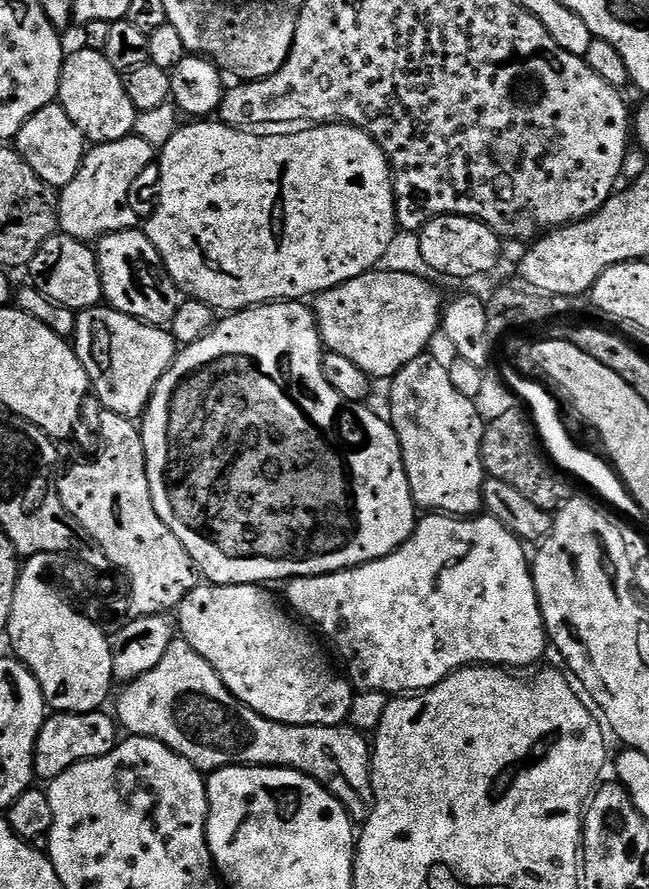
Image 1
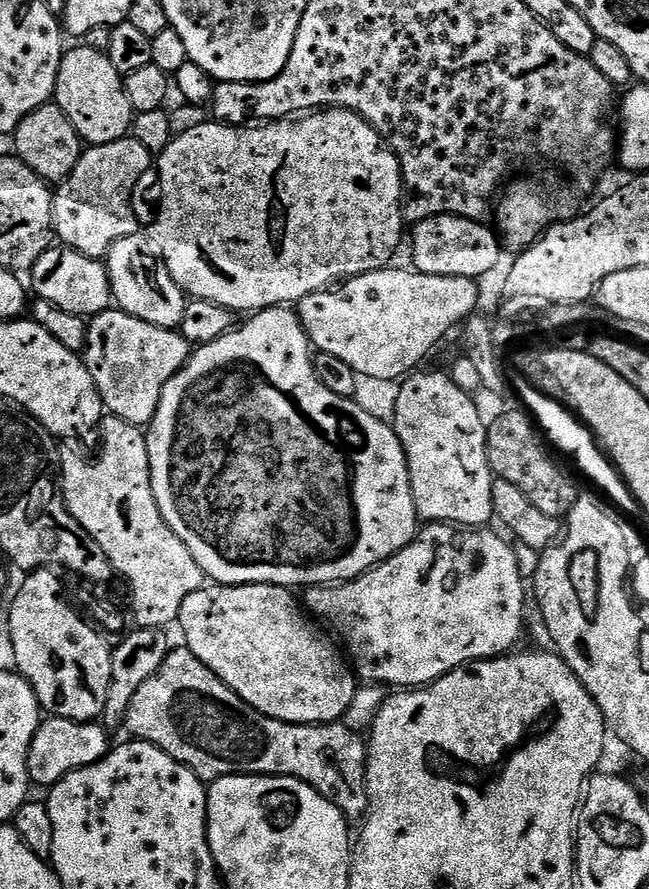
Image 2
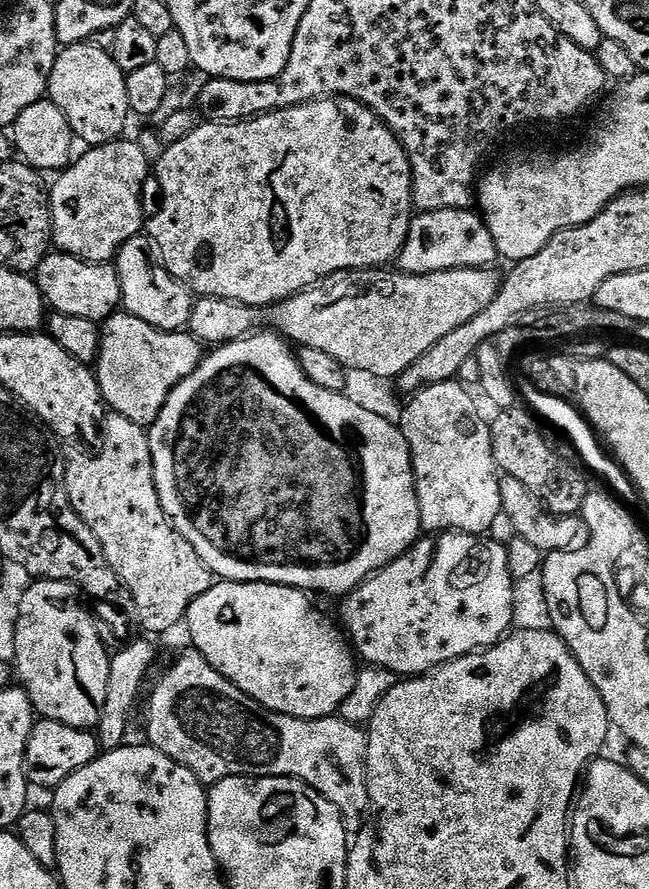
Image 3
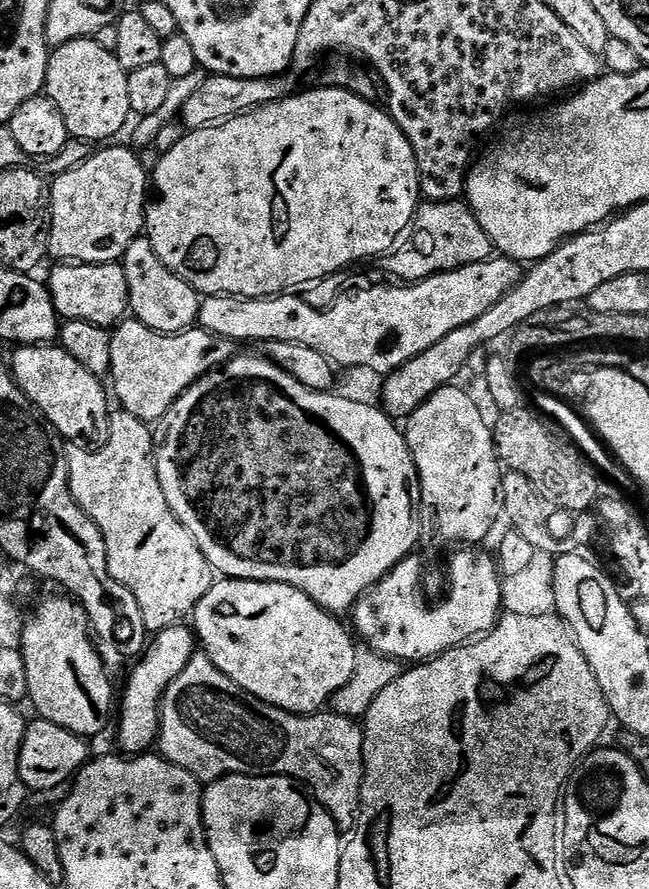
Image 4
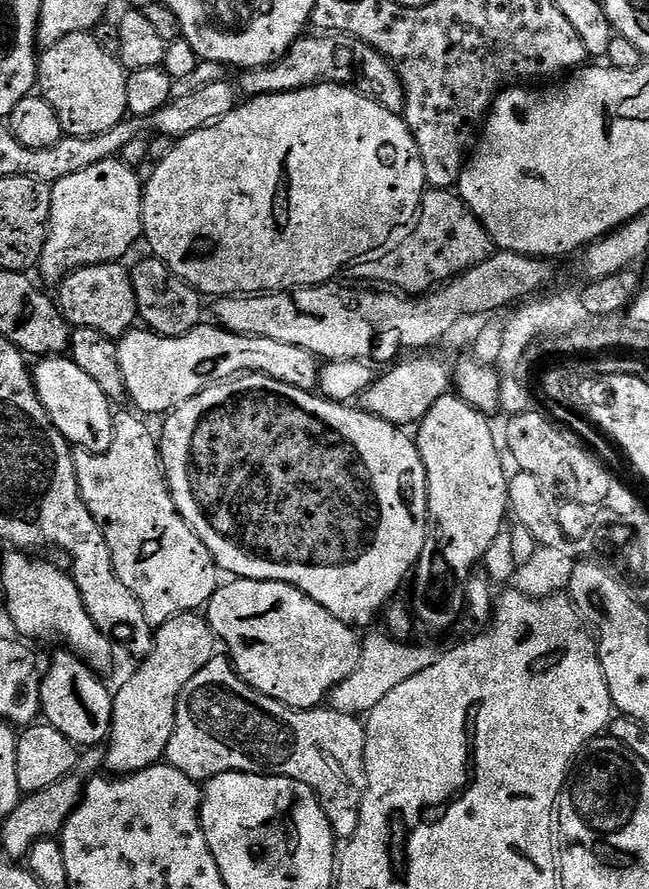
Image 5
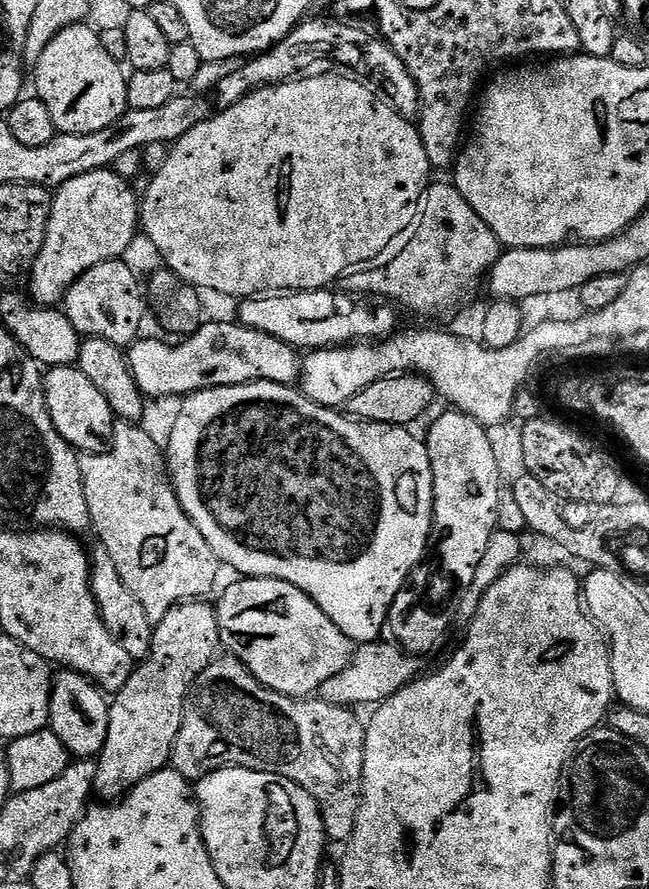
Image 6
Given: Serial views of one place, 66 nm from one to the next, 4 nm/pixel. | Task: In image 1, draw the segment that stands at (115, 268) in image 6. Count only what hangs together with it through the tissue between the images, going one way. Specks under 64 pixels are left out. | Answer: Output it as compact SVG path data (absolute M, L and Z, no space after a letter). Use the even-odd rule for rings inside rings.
M63 234L50 237L27 264L27 272L32 279L29 280L31 287L46 294L50 302L58 302L58 306L71 308L77 314L97 307L104 300L99 259L95 251L83 240Z

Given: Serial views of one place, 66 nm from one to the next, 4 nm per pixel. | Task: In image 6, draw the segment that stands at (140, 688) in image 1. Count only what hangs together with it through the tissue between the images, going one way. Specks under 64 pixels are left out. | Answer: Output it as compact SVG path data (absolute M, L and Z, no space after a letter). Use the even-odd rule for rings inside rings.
M231 654L221 655L198 674L184 702L182 730L174 742L171 767L190 782L217 772L220 768L249 768L290 778L316 799L324 820L327 839L346 842L358 822L360 796L364 793L364 729L351 708L339 708L319 698L297 698L278 694L262 686Z

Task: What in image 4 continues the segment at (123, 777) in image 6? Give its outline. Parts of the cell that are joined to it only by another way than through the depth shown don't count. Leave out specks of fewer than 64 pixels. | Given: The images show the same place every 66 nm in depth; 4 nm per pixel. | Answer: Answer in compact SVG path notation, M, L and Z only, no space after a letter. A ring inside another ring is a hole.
M183 623L175 624L155 633L144 650L144 655L135 661L136 669L128 676L128 685L124 688L124 697L119 697L120 724L118 723L118 748L123 755L131 758L142 756L148 748L160 739L160 702L166 690L176 678L186 670L192 657L197 655L198 641L195 631Z

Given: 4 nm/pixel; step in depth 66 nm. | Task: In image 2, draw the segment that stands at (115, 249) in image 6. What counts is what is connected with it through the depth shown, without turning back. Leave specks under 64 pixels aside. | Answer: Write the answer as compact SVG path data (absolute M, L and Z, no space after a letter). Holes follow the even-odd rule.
M133 138L85 147L80 161L55 189L52 197L55 239L63 247L73 248L99 260L107 257L114 242L137 235L141 228L136 208L132 205L132 195L151 164L153 167L154 155Z

